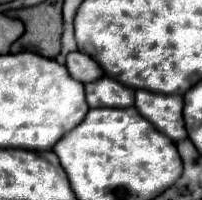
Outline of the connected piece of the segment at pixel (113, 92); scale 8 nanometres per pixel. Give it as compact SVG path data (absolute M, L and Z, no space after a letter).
M103 75L101 79L85 85L89 107L129 107L133 105L133 89Z

